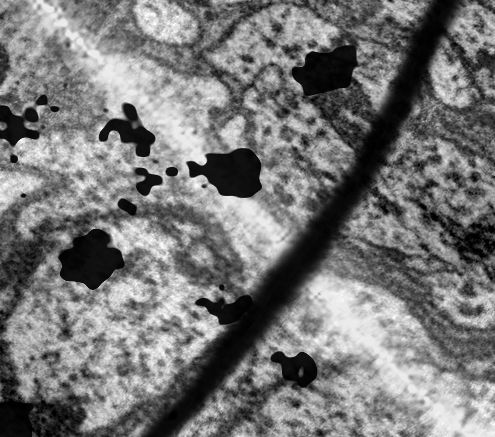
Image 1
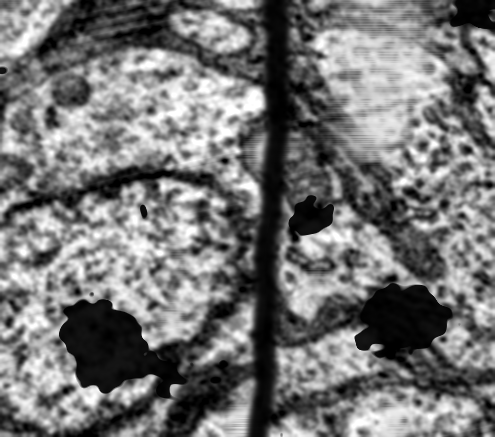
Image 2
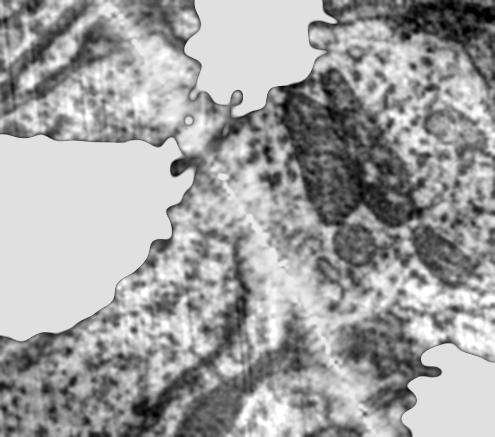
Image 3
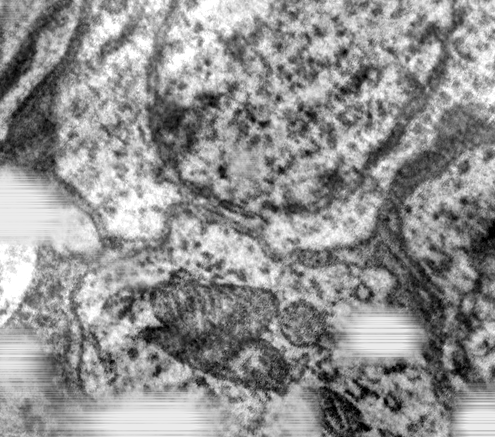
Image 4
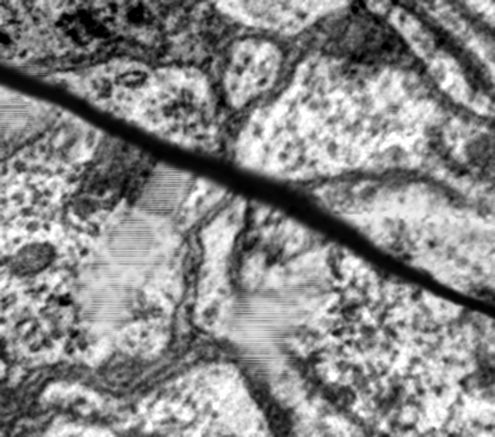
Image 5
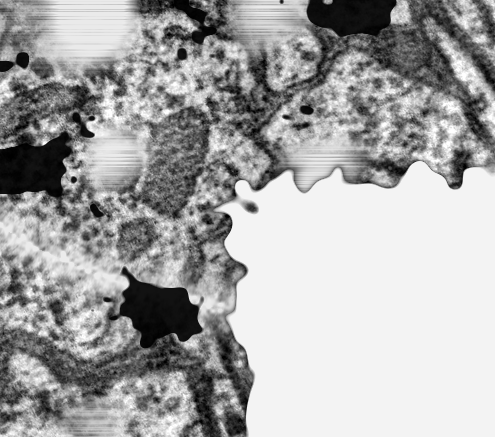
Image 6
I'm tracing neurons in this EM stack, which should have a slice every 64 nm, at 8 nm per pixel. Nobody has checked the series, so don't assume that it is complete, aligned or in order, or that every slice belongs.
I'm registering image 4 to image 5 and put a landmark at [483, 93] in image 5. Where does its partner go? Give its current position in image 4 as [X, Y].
[64, 11]

